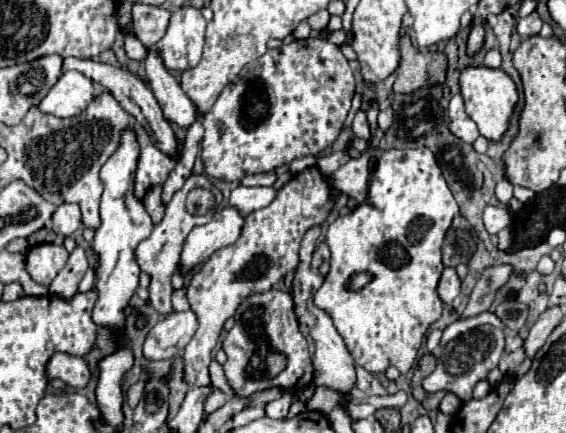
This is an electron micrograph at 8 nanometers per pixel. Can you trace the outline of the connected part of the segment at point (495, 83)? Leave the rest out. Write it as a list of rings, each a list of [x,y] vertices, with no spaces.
[[[486,65],[466,67],[460,73],[460,95],[464,99],[466,113],[478,125],[480,135],[484,135],[490,141],[498,141],[502,137],[502,133],[508,129],[512,109],[518,103],[518,91],[516,91],[516,85],[510,79],[510,75],[504,73],[502,69],[492,69]]]

